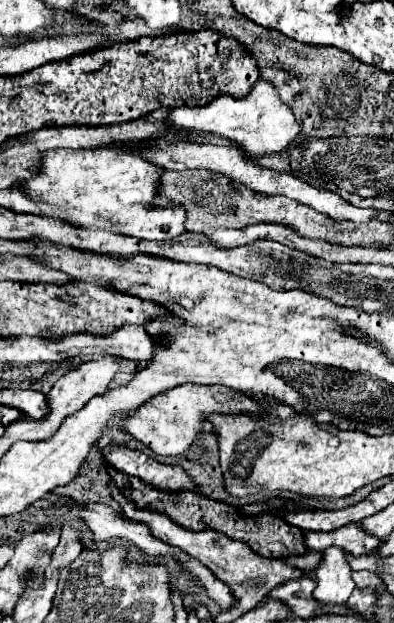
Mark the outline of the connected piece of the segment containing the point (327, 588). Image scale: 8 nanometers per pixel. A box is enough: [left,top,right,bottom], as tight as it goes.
[314,547,354,605]

